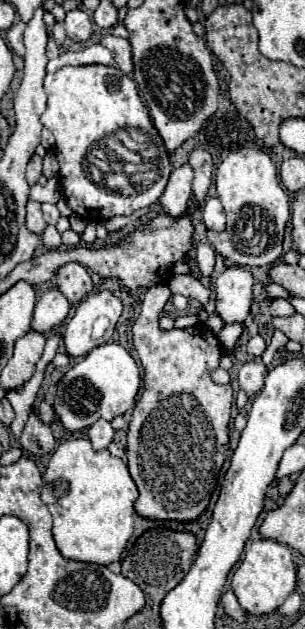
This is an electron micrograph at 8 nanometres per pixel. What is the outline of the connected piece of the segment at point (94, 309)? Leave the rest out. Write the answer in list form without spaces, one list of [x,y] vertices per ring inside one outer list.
[[[111,291],[87,295],[65,329],[63,343],[69,357],[85,357],[93,347],[107,343],[123,311],[121,301]]]

